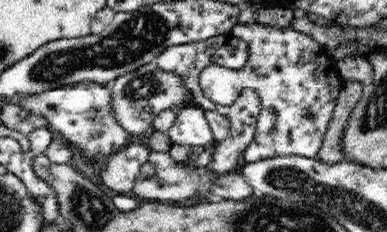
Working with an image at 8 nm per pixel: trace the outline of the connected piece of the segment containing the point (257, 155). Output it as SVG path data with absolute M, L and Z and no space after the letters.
M237 24L230 29L230 34L242 39L247 44L247 61L238 70L232 70L211 64L204 67L198 77L199 85L207 99L217 105L231 105L243 88L257 92L261 102L259 119L253 139L244 149L242 158L245 163L261 161L269 157L297 154L301 157L317 158L323 138L332 119L336 98L342 88L343 79L338 70L338 60L325 46L317 43L309 34L298 32L290 27L263 27L253 24Z

